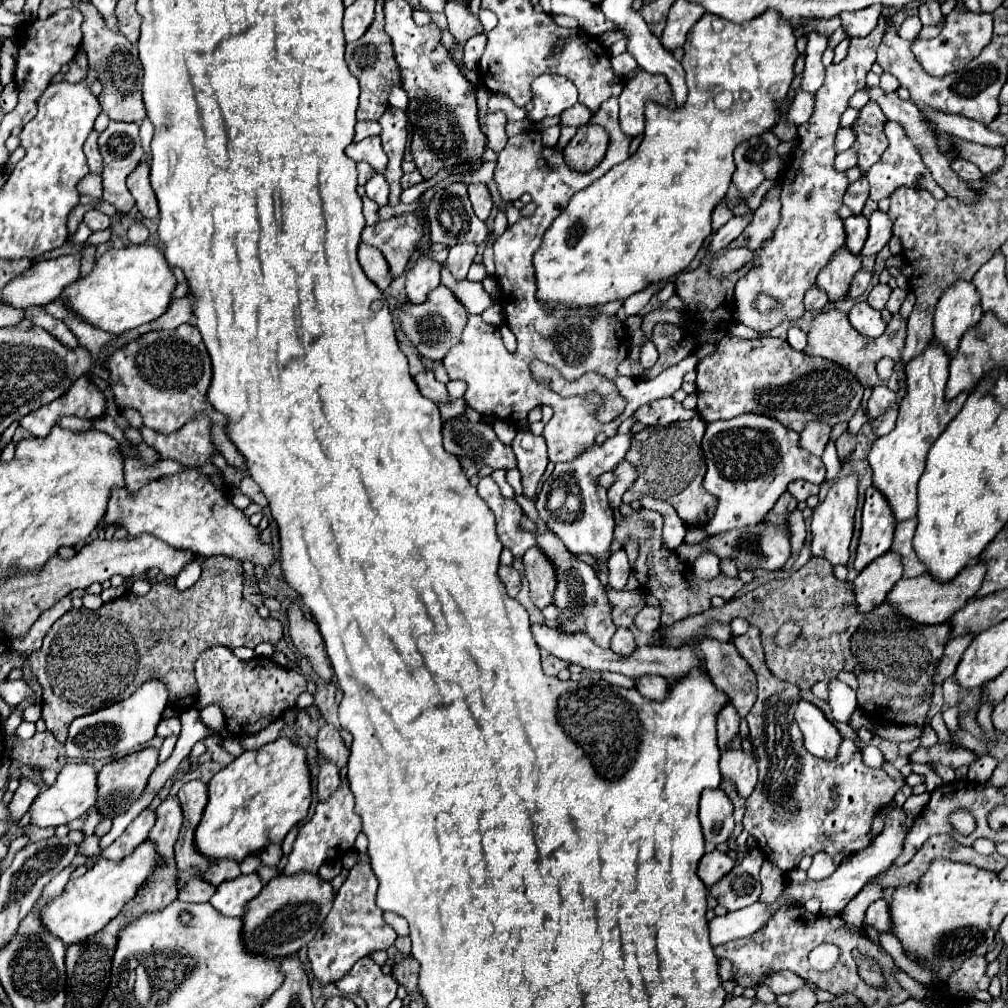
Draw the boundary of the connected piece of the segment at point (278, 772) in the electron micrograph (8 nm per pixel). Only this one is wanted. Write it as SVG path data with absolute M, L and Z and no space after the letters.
M277 738L275 742L269 742L255 752L243 752L225 770L217 772L209 782L209 802L195 830L197 852L209 860L227 858L243 862L243 858L259 854L269 844L281 844L287 832L307 818L309 804L311 804L311 780L303 748L295 746L287 738Z

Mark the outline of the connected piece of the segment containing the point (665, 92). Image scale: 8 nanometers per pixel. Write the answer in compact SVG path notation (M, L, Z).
M639 72L635 78L631 78L621 96L619 96L619 106L621 106L621 130L627 136L639 136L643 134L643 112L647 102L657 102L661 106L671 108L673 106L673 94L669 90L669 84L665 78L659 74L645 74Z

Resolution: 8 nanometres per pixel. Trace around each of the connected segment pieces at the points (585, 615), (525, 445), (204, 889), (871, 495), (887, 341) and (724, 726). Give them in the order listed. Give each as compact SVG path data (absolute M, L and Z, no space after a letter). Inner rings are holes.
M523 512L523 518L521 518L521 528L535 534L537 538L537 548L547 556L547 560L555 566L555 576L557 576L557 588L555 588L555 594L553 594L553 606L559 608L559 630L565 632L565 634L577 634L577 632L583 632L587 634L593 642L597 642L601 648L609 648L609 642L611 642L611 636L615 634L617 626L613 624L611 620L611 602L605 594L605 588L601 586L595 570L581 562L575 554L571 554L565 544L551 532L541 532L535 524L535 520L531 520L525 512Z
M529 430L517 432L511 448L517 456L517 468L523 476L523 494L527 498L535 500L539 480L549 464L545 440L543 440L543 436L535 436Z
M189 878L181 888L179 888L179 900L181 902L209 902L217 888L213 888L209 882L203 878Z
M867 488L865 506L863 506L863 524L855 556L855 570L861 572L867 564L889 550L889 538L893 538L893 514L885 506L885 498L877 490Z
M827 310L827 312L821 312L817 314L811 324L809 324L809 332L807 332L807 348L805 348L805 354L809 356L823 356L823 358L829 358L829 360L837 360L841 362L841 366L845 366L847 370L853 370L853 374L857 374L859 382L863 386L887 386L891 388L893 392L897 390L897 374L901 370L901 346L905 344L905 330L907 330L907 320L901 316L901 314L895 314L891 318L891 322L887 324L887 330L883 332L883 336L879 338L865 338L861 336L847 320L847 314L841 312L841 310ZM889 356L893 362L895 362L895 370L891 374L889 380L881 380L875 372L875 364L877 360Z
M731 702L721 710L719 718L717 718L717 732L719 732L719 748L721 750L729 750L731 742L739 736L739 718L737 712L733 710Z

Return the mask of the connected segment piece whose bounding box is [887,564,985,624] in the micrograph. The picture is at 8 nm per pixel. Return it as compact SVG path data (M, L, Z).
M971 564L963 568L951 582L945 582L945 584L935 582L929 574L923 574L921 578L911 578L911 580L903 578L887 594L887 602L897 614L917 624L943 624L951 618L953 612L961 610L967 604L967 600L971 600L977 594L977 586L981 586L983 576L985 576L985 566Z

